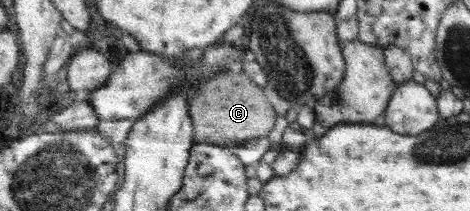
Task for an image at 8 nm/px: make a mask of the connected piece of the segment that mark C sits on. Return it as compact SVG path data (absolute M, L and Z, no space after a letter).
M245 71L218 72L206 80L199 91L200 95L189 104L196 141L232 148L249 139L267 136L274 129L278 113L264 97L262 87L258 87Z

